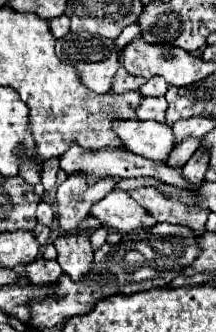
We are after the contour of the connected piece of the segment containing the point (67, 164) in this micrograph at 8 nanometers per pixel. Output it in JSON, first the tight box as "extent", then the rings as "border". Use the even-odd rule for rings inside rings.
{"extent":[59,145,191,189],"border":[[[69,145],[67,153],[63,153],[63,157],[59,159],[59,165],[65,173],[75,173],[75,171],[83,171],[89,175],[89,185],[95,183],[97,179],[101,177],[107,177],[107,175],[113,175],[113,177],[141,177],[141,175],[147,175],[147,177],[157,177],[161,179],[163,183],[169,183],[169,185],[177,185],[177,187],[185,187],[185,189],[191,189],[185,179],[181,179],[181,171],[177,169],[171,169],[167,167],[165,163],[153,163],[149,159],[143,159],[141,155],[135,155],[131,151],[125,151],[123,147],[113,147],[113,149],[99,149],[97,153],[93,151],[87,151],[87,149],[81,149],[81,145]]]}

